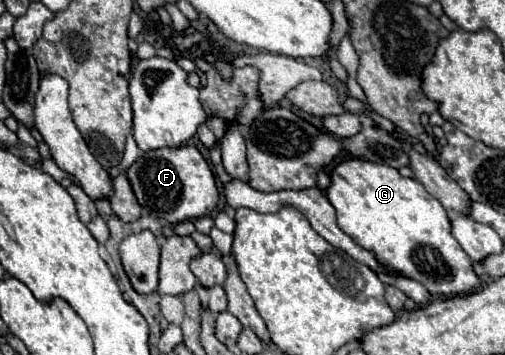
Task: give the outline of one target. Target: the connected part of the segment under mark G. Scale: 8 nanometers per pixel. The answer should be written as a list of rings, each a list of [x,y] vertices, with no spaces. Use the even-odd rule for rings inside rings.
[[[348,159],[332,171],[332,185],[326,191],[326,197],[338,213],[338,227],[348,237],[352,237],[362,249],[372,251],[376,255],[376,261],[390,273],[422,283],[430,291],[430,295],[436,297],[470,293],[470,289],[474,291],[480,285],[480,277],[474,273],[472,259],[452,237],[446,209],[418,181],[402,177],[396,169],[388,165],[378,165],[362,159]]]

